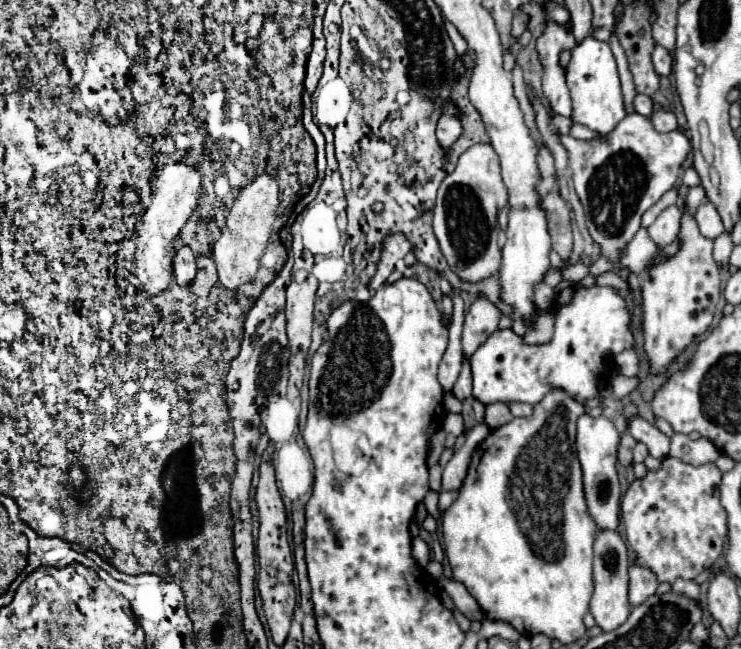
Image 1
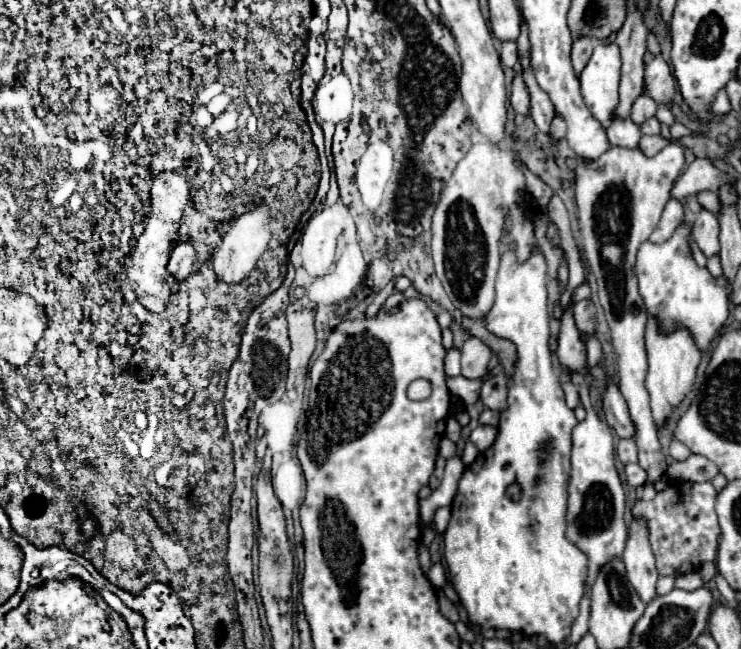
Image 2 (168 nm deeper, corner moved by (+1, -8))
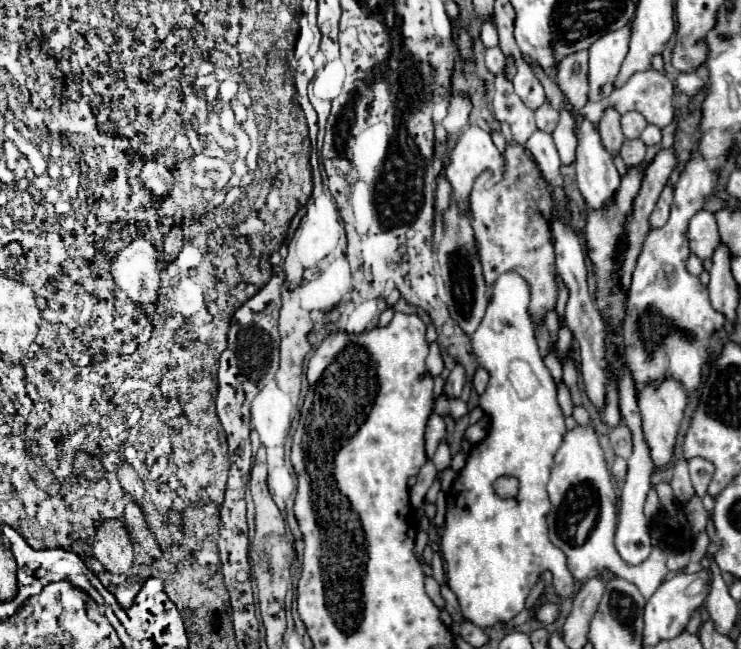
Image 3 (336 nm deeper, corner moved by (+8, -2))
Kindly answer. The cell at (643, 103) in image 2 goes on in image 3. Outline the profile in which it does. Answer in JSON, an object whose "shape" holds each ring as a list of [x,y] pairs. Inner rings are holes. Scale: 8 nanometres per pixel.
{"shape":[[[636,110],[626,112],[622,116],[622,132],[624,132],[626,138],[638,138],[642,134],[642,130],[644,130],[646,124],[648,124],[646,118],[640,112],[636,112]]]}

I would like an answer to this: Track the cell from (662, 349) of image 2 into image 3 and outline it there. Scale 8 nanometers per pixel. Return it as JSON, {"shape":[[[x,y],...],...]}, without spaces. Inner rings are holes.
{"shape":[[[664,378],[660,384],[648,384],[638,394],[644,436],[650,446],[650,456],[652,456],[654,466],[666,466],[672,460],[676,432],[678,432],[678,426],[680,426],[680,420],[684,414],[686,400],[688,400],[688,396],[686,396],[682,382],[678,382],[674,378]]]}

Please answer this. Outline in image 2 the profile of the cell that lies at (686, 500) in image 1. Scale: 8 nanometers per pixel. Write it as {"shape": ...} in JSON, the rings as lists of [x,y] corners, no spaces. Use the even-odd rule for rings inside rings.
{"shape":[[[683,482],[669,484],[649,502],[635,502],[633,516],[641,516],[647,520],[651,546],[661,576],[679,576],[685,572],[695,572],[701,564],[713,562],[717,558],[719,524],[715,514],[715,496],[717,492],[711,482]]]}

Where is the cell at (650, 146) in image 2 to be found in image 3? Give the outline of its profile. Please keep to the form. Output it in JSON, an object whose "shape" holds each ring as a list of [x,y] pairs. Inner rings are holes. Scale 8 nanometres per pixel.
{"shape":[[[632,138],[632,140],[624,140],[622,148],[620,148],[620,154],[626,162],[626,166],[632,166],[632,164],[640,164],[646,156],[646,144],[640,140],[640,138]]]}

